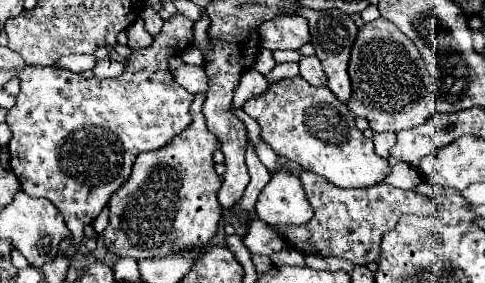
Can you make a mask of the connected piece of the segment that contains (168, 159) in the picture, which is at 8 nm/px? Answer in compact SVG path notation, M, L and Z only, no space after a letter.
M195 95L195 101L191 105L191 115L193 115L191 125L165 147L139 155L139 159L133 165L131 179L111 197L109 225L103 237L107 249L117 253L119 257L133 257L139 261L139 259L167 255L171 251L181 251L187 247L207 247L211 243L223 211L217 201L217 191L223 179L215 173L213 151L219 149L219 139L205 125L205 115L201 111L203 101L205 95Z

